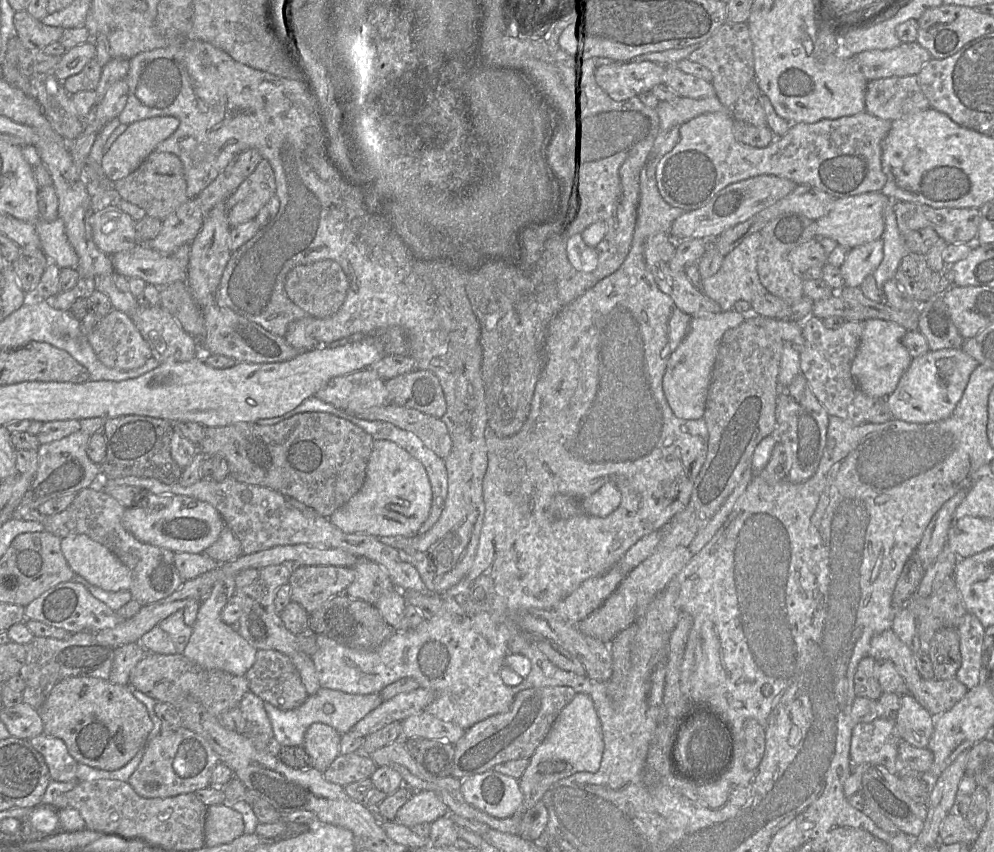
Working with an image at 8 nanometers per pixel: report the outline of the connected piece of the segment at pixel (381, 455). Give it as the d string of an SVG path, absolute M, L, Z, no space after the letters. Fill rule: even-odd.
M374 440L366 468L366 478L360 490L329 517L330 522L345 533L369 534L377 537L413 537L428 517L432 492L423 465L398 444L388 440Z

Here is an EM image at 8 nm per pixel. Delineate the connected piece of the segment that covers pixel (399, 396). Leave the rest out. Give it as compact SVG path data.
M414 370L384 379L389 401L441 418L446 410L446 401L440 382L428 370Z

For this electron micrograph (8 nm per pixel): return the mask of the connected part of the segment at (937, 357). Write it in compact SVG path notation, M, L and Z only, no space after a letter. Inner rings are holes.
M961 348L929 351L913 358L896 389L885 398L894 420L932 423L947 419L960 401L970 375L978 366L978 362Z

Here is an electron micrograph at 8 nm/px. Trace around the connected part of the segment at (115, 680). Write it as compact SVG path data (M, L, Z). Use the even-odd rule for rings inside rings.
M138 642L115 648L109 681L113 684L129 686L129 677L132 669L146 653L147 651Z

